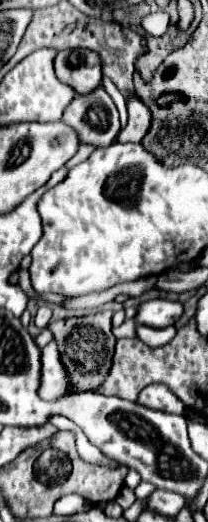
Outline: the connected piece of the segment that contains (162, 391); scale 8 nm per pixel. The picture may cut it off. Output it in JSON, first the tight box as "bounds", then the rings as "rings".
{"bounds":[137,384,187,414],"rings":[[[151,384],[143,388],[137,402],[147,408],[155,408],[167,414],[185,414],[187,408],[165,384]]]}

